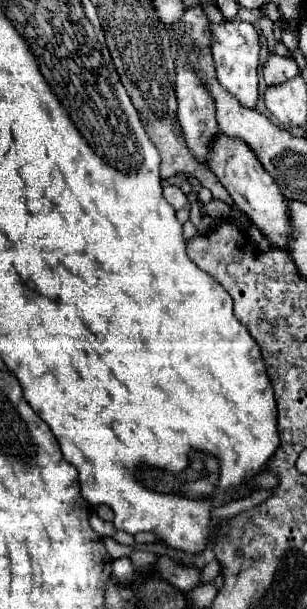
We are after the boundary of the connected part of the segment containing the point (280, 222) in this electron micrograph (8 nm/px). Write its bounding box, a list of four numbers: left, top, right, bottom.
[207,134,289,248]

